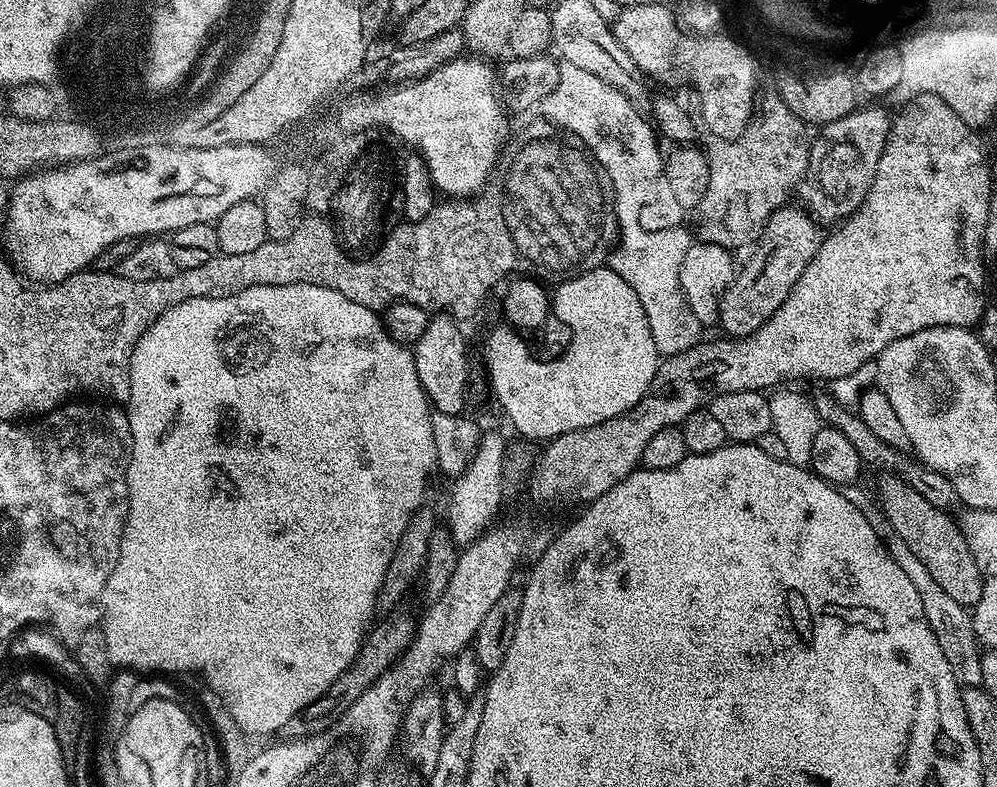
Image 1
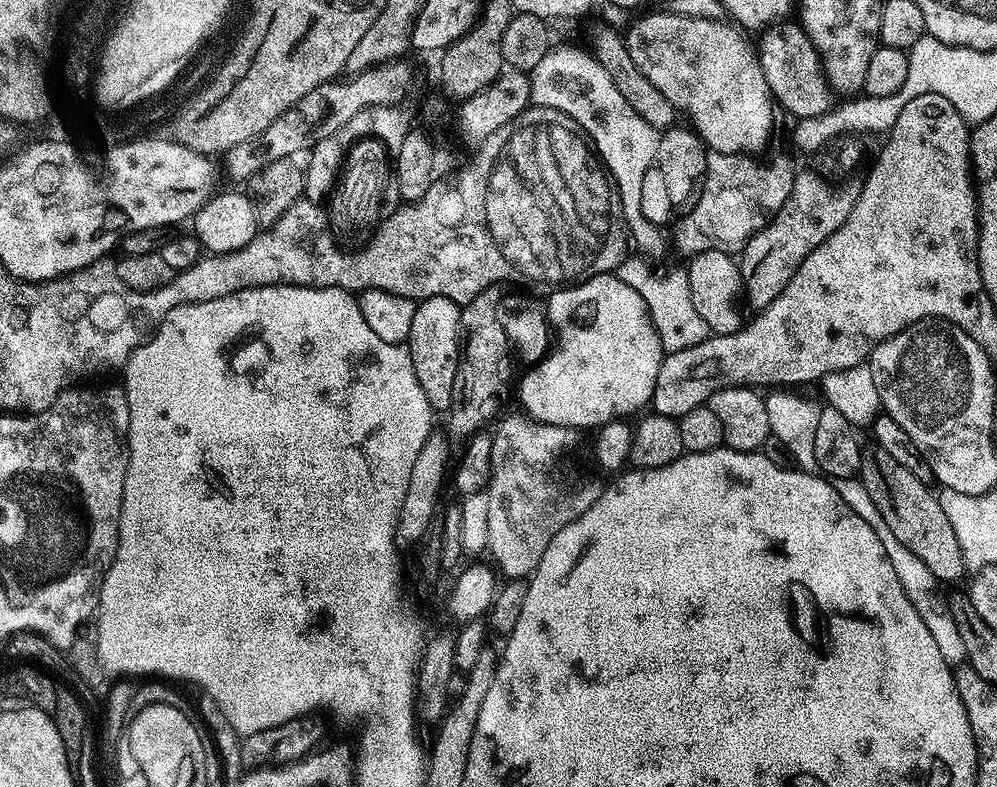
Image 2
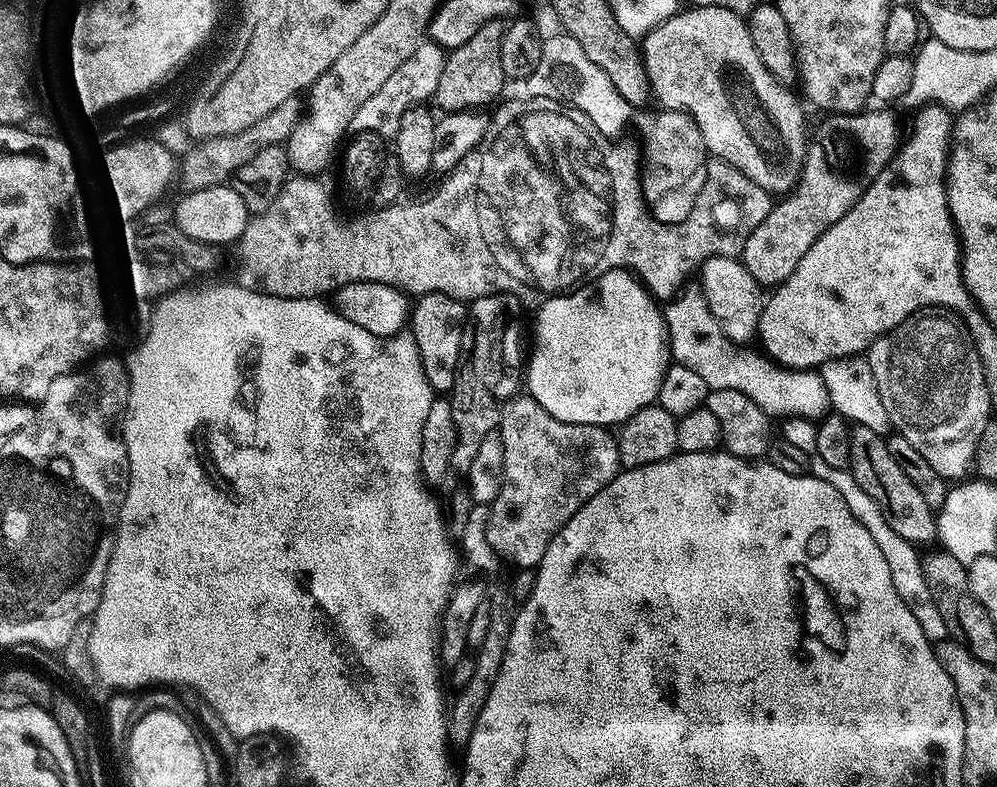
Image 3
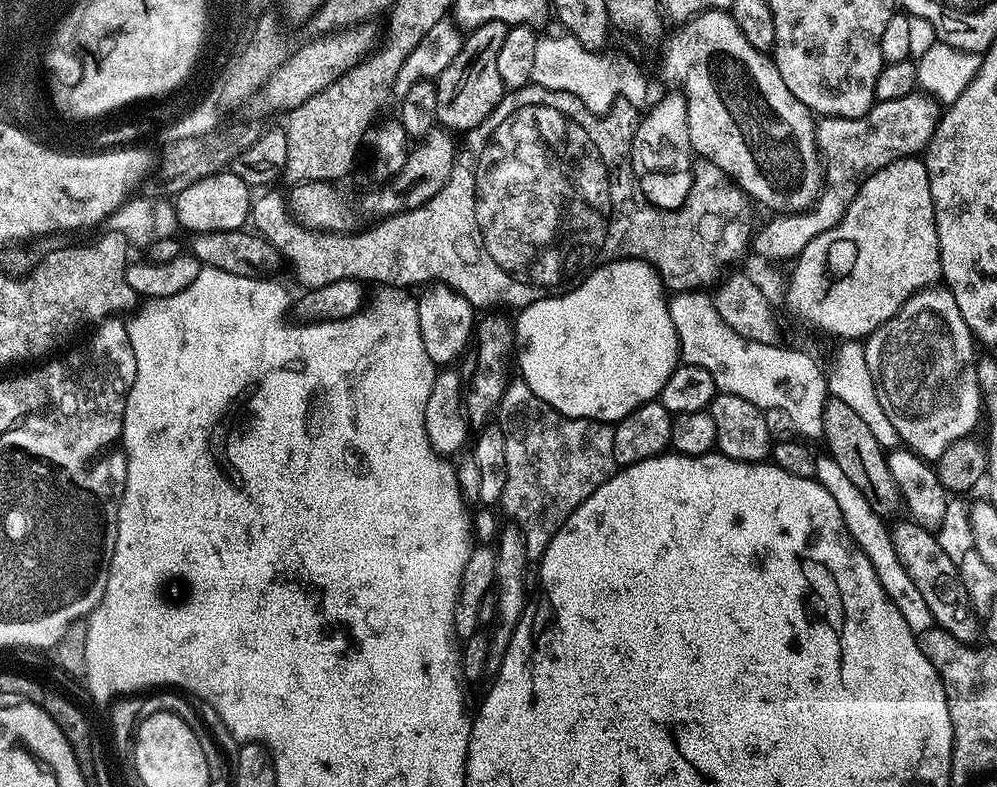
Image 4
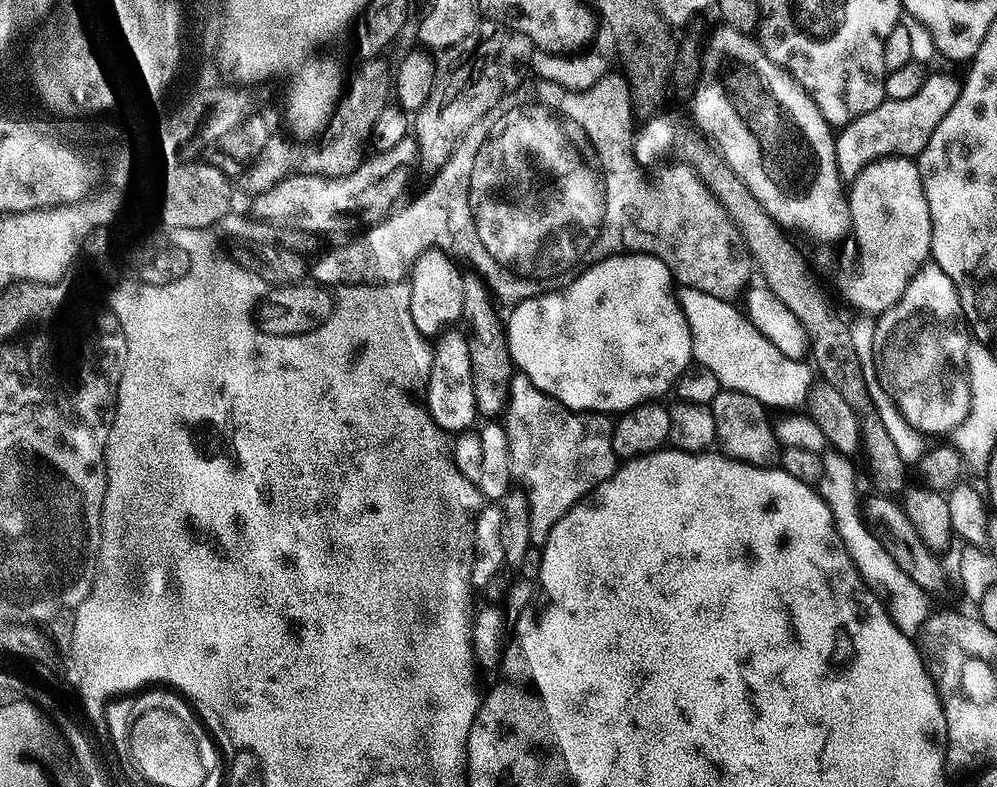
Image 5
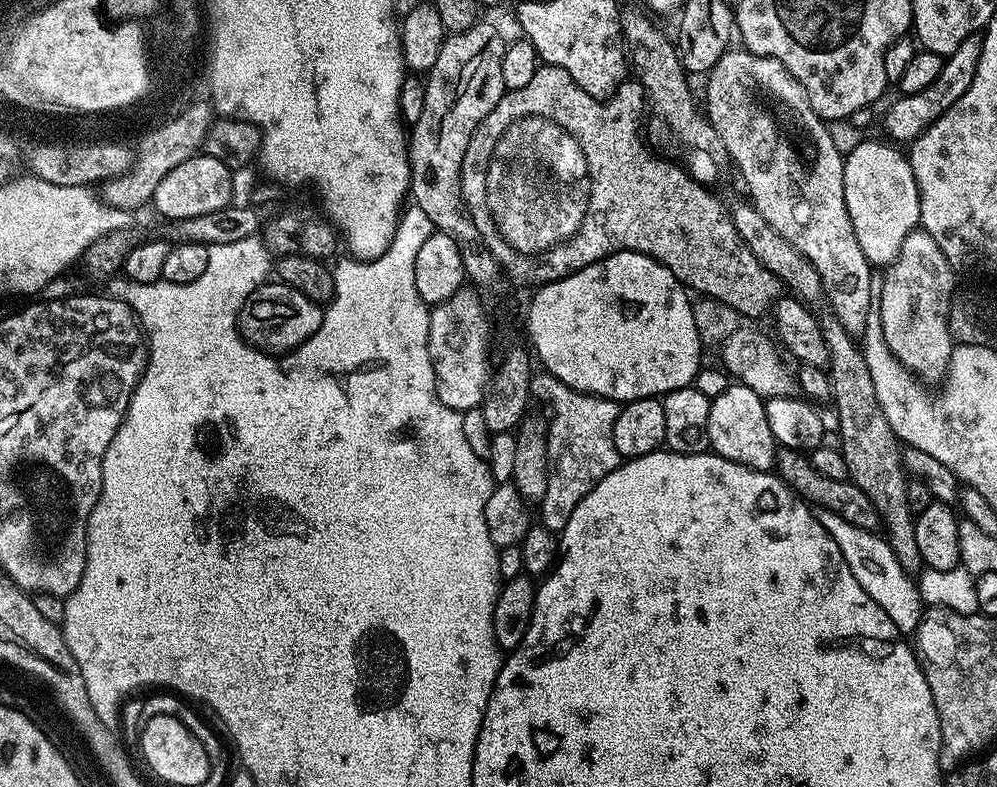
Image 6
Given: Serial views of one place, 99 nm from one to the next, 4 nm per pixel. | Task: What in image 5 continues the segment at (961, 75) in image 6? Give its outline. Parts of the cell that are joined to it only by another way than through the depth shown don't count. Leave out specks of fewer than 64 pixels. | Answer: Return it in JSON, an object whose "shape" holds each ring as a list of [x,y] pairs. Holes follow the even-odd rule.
{"shape":[[[948,72],[925,75],[922,90],[910,98],[885,99],[870,114],[854,118],[835,133],[836,161],[840,179],[855,180],[856,175],[868,164],[885,156],[919,157],[920,151],[930,142],[930,134],[938,130],[938,122],[950,114],[950,106],[958,102],[961,81],[955,80]]]}

